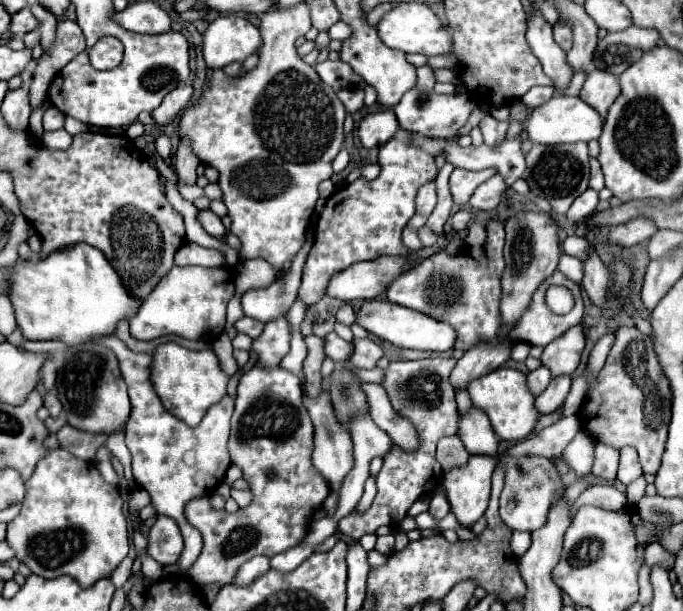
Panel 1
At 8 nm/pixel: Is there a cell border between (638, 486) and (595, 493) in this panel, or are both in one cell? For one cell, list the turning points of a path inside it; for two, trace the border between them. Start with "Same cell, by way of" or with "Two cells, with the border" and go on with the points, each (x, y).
Two cells, with the border (626, 494), (628, 502), (631, 506)

